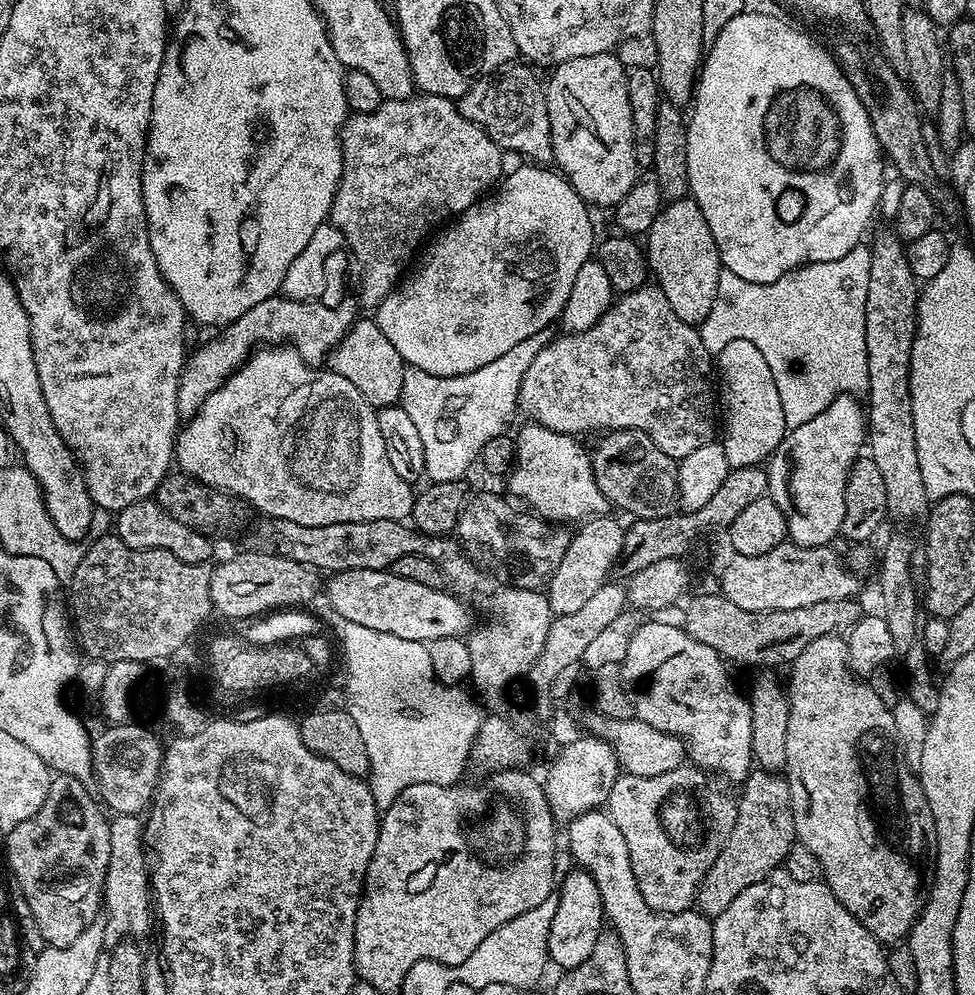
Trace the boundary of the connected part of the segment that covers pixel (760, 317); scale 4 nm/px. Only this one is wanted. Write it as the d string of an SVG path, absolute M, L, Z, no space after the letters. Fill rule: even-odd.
M861 242L854 246L854 250L850 250L850 254L834 258L834 262L804 264L778 278L778 282L769 284L746 282L746 278L738 278L738 274L734 274L729 268L721 267L714 310L710 310L710 314L698 325L702 346L706 346L708 352L715 353L718 342L749 339L758 346L773 371L774 384L778 388L787 427L793 429L802 426L802 422L810 422L810 418L822 414L824 407L836 397L860 394L868 387L868 359L864 335L871 257L871 247Z

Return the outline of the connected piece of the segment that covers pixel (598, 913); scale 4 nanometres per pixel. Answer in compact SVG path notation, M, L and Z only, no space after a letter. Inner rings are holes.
M575 870L558 884L558 908L550 925L548 959L560 970L577 968L586 962L588 955L594 950L594 942L598 942L598 934L605 931L606 921L602 894L598 894L598 886L590 874Z

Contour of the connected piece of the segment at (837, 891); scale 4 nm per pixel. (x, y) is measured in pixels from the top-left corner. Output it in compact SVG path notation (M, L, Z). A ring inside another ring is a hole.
M832 635L816 638L810 642L796 660L791 661L792 673L786 676L786 691L788 693L788 705L790 706L790 722L786 722L786 762L784 772L790 790L790 802L792 803L792 813L794 814L794 826L796 827L796 839L806 846L806 850L811 850L822 862L823 883L874 934L874 938L885 946L896 946L907 937L912 931L914 922L920 917L920 912L924 908L926 899L926 884L920 881L920 855L924 852L924 843L929 843L930 837L935 833L936 827L930 814L930 802L926 802L926 794L920 785L919 775L902 758L900 747L896 741L896 731L894 730L894 718L889 705L874 694L874 690L861 677L855 676L848 668L848 641L843 635Z

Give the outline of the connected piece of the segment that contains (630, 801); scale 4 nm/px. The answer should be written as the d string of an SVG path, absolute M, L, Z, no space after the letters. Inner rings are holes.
M683 766L653 777L620 774L610 790L606 811L618 830L622 830L622 838L626 838L638 890L642 890L646 906L656 912L687 912L695 905L702 878L706 878L714 860L722 854L730 830L734 830L737 797L723 792L712 780L715 779L703 768Z

